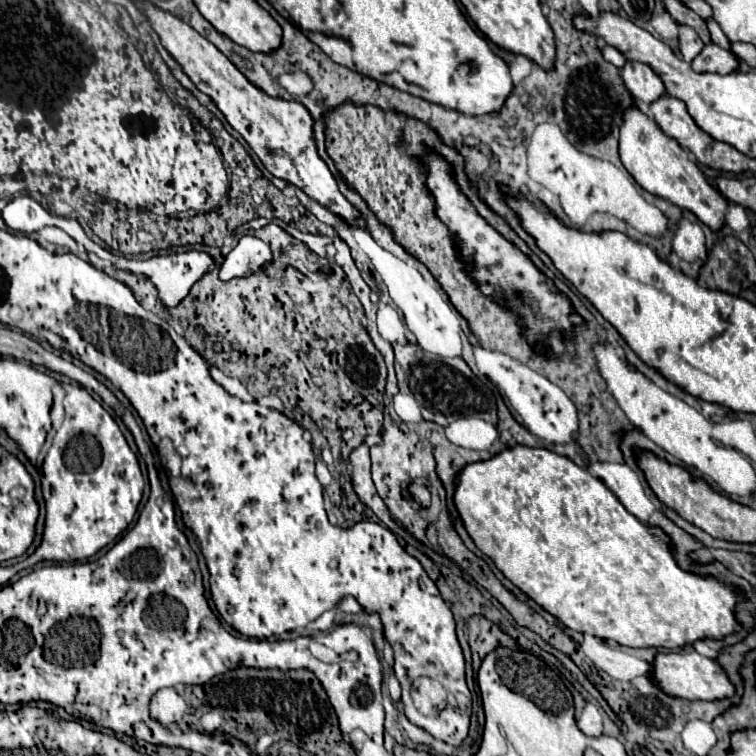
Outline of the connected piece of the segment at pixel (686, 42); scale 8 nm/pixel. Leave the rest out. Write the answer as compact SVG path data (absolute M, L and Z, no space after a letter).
M680 27L680 53L684 57L684 61L692 61L700 51L702 51L704 43L700 39L692 39L692 27Z

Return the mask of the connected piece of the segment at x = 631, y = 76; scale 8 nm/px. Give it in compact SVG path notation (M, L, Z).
M626 61L626 65L620 69L620 75L630 89L634 99L640 99L644 103L656 101L660 95L664 95L664 83L662 79L646 65L638 61Z

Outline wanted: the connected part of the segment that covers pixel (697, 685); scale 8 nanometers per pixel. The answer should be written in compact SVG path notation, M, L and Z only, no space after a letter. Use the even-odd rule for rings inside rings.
M684 649L678 653L658 653L654 661L654 681L662 687L664 693L688 701L716 701L716 699L726 699L734 697L736 687L728 679L726 671L712 659L696 653L694 649Z

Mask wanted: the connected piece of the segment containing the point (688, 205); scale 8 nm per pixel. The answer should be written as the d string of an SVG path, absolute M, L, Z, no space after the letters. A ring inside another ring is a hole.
M636 105L624 109L620 125L620 159L626 171L648 193L668 199L674 205L692 211L712 231L724 225L724 213L728 209L728 201L718 193L714 185L708 183L704 173L698 169L694 161L686 157L680 145L672 137L664 135L664 131L660 131L660 127L654 121L650 121Z

